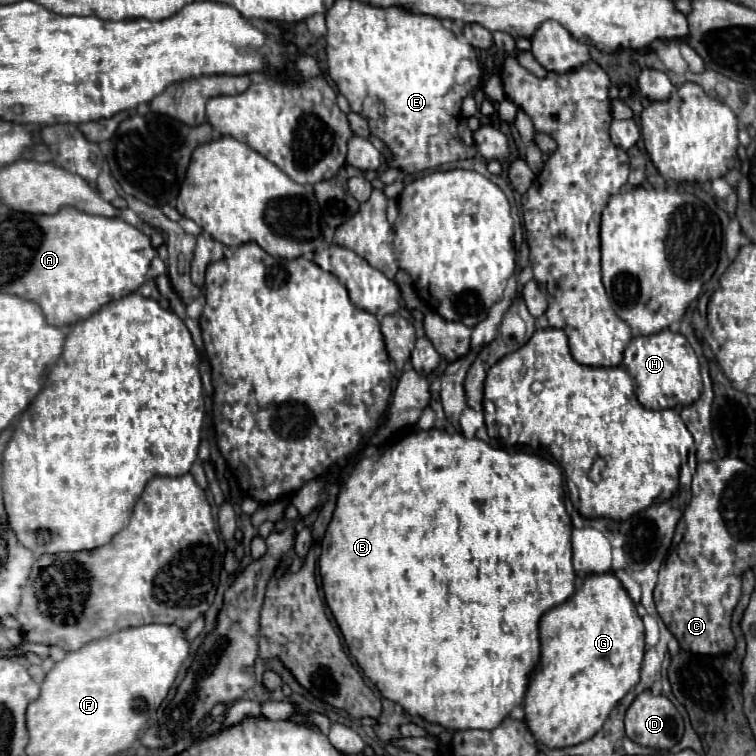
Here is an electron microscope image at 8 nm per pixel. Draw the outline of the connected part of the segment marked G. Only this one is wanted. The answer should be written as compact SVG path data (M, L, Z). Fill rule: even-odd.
M613 573L589 575L573 597L549 609L539 623L541 657L523 699L531 735L549 749L591 739L613 707L639 683L643 661L643 621Z

